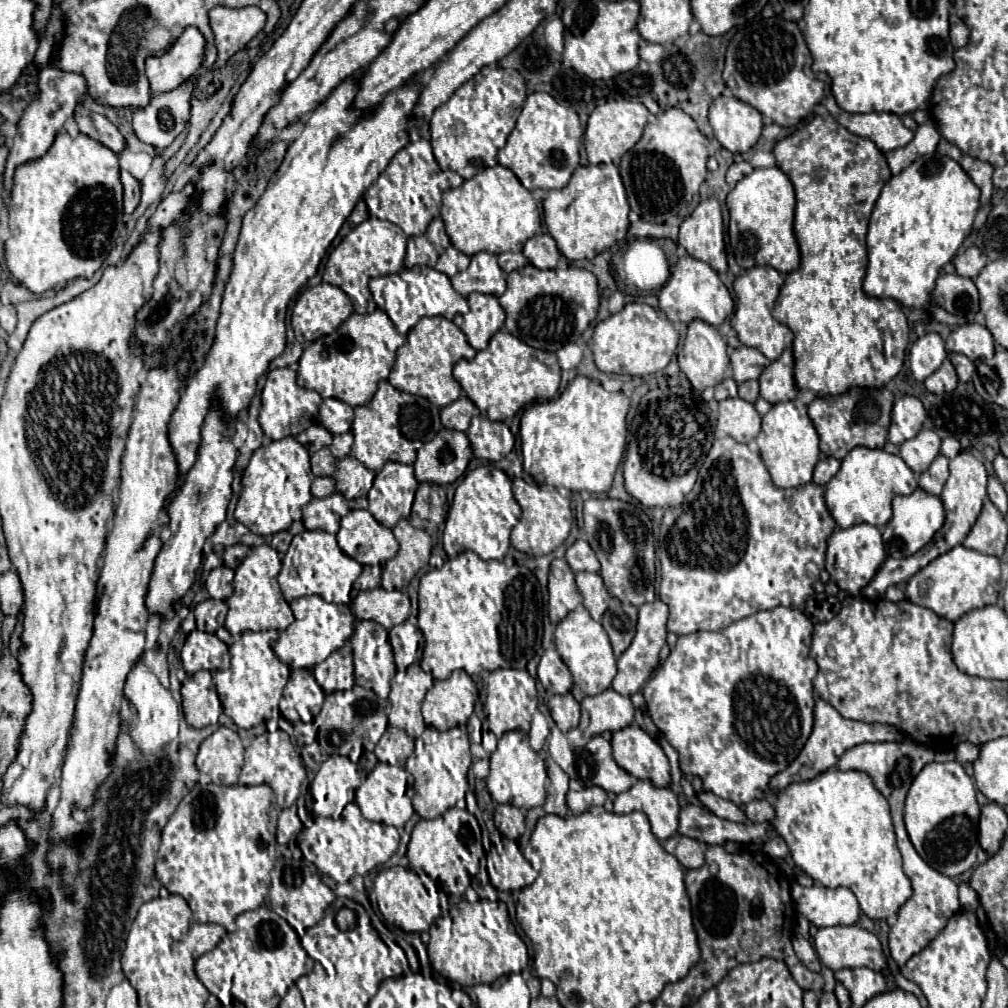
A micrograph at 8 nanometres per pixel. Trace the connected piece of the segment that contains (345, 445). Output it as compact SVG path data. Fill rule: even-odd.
M342 433L342 435L334 435L334 441L330 445L330 451L336 459L342 459L346 455L350 455L352 449L352 433Z

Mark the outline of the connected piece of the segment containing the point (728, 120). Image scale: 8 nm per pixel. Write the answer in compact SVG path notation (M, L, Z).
M727 87L710 105L710 125L720 145L732 153L746 153L762 133L762 113L738 101Z

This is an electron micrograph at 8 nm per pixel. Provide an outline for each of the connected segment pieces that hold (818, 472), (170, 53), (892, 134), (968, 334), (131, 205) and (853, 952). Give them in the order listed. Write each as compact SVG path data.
M828 457L824 461L818 461L818 465L814 467L814 477L812 477L812 483L824 487L834 475L836 471L840 469L840 461L834 459L834 457Z
M188 27L160 57L146 59L146 75L154 93L164 93L186 83L204 61L206 39L196 27Z
M832 95L826 97L826 109L834 115L834 119L846 127L850 133L858 135L858 137L866 137L870 141L874 141L878 145L878 149L882 153L886 151L892 151L892 149L898 149L898 147L904 147L912 141L912 131L904 131L904 125L902 125L902 119L898 115L892 115L892 113L846 113L844 109L840 109L834 101Z
M966 323L956 327L946 339L948 353L962 353L968 359L988 359L994 355L994 339L984 325Z
M122 171L122 185L124 185L124 213L130 215L140 201L140 183L128 171Z
M850 925L850 927L824 927L824 929L818 929L816 937L814 937L814 947L816 947L816 953L820 957L820 961L830 967L832 971L838 971L838 969L856 969L856 967L868 967L868 969L874 969L878 973L882 973L886 977L886 983L888 983L888 989L896 989L896 979L892 975L892 971L888 969L888 961L886 961L886 955L882 951L882 945L878 941L878 937L858 925Z

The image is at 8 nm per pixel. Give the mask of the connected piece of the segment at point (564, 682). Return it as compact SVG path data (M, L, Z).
M554 647L546 649L540 663L538 663L538 679L542 687L550 693L564 693L572 687L572 677L564 661L560 659Z

